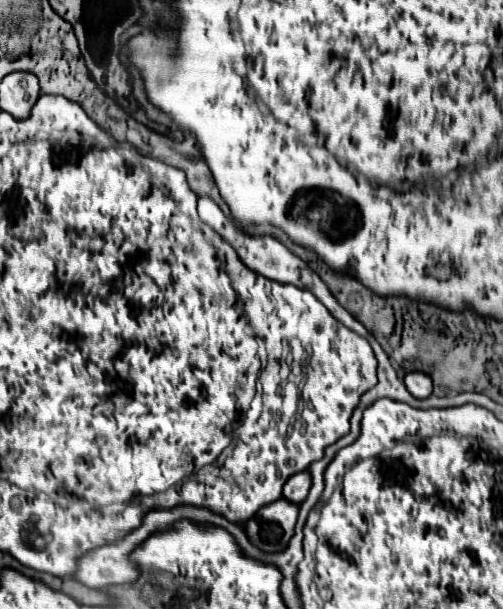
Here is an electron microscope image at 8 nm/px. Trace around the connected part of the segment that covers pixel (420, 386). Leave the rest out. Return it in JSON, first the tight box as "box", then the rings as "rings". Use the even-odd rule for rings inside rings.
{"box":[404,372,432,398],"rings":[[[408,372],[404,376],[404,386],[414,398],[426,398],[432,394],[432,380],[422,372]]]}

